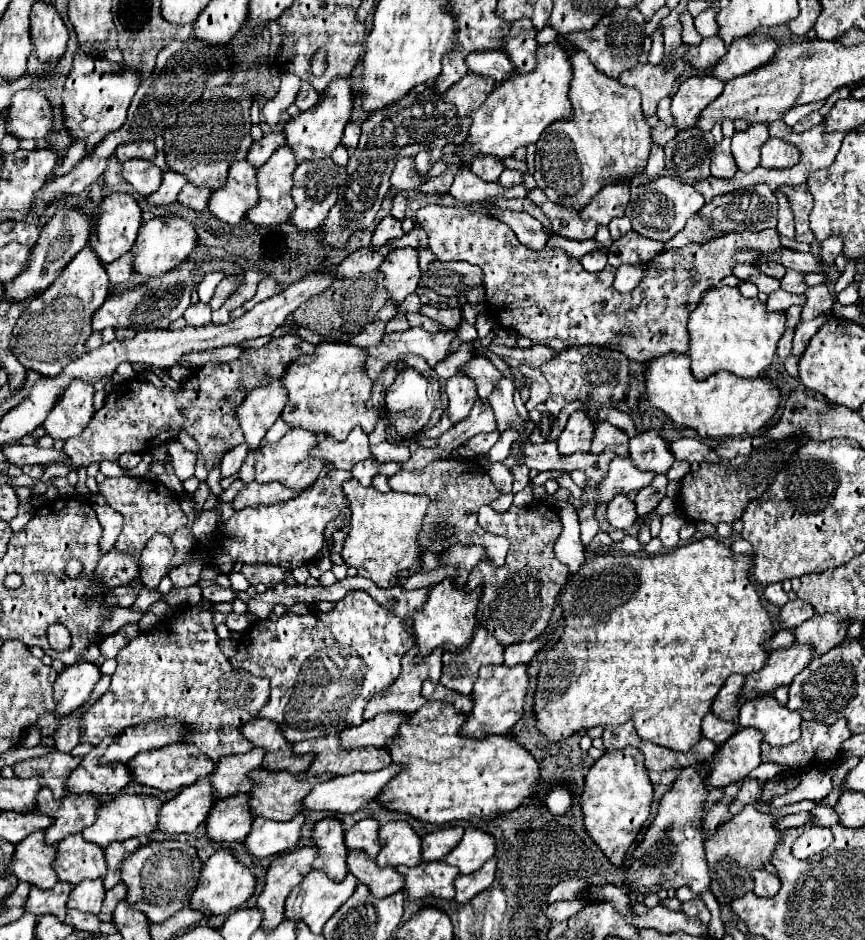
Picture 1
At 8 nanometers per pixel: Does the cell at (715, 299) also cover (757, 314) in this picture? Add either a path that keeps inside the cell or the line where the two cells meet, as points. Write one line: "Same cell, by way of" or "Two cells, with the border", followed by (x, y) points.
Same cell, by way of (726, 313)

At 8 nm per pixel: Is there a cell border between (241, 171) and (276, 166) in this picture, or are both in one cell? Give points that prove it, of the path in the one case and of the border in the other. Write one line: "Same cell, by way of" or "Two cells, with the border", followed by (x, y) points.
Two cells, with the border (245, 219), (247, 213), (253, 207), (256, 207), (258, 205), (258, 202), (260, 201), (260, 191), (257, 187), (258, 168)

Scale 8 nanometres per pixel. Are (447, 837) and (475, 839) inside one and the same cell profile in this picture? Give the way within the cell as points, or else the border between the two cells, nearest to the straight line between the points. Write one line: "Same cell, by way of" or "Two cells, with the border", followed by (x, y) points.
Two cells, with the border (444, 860), (460, 843), (465, 830)

